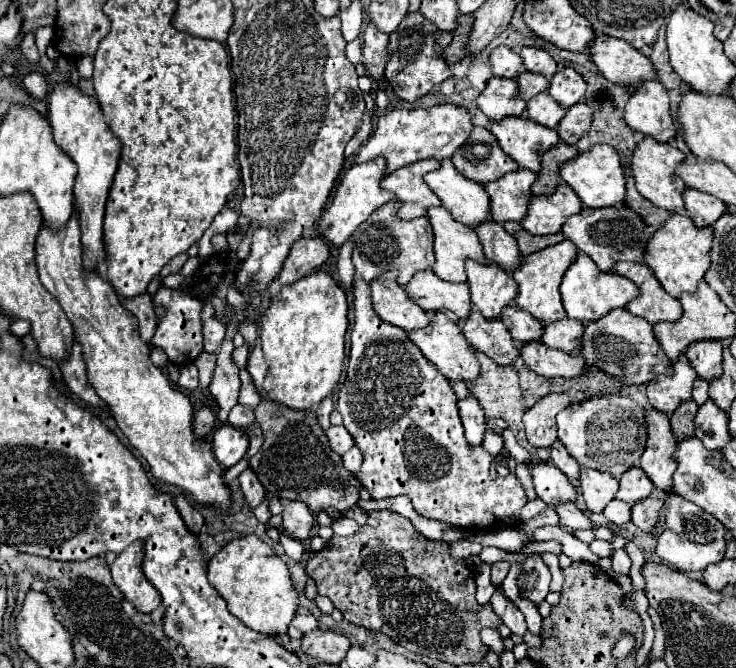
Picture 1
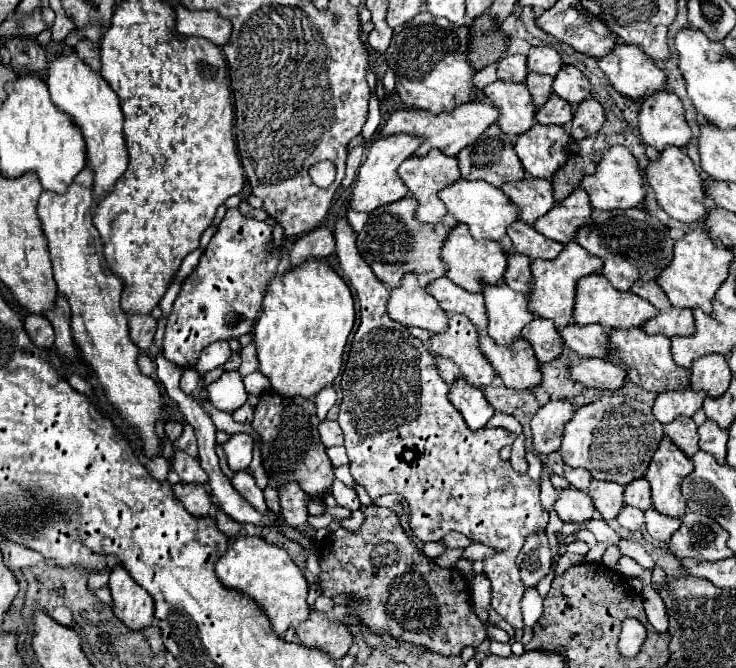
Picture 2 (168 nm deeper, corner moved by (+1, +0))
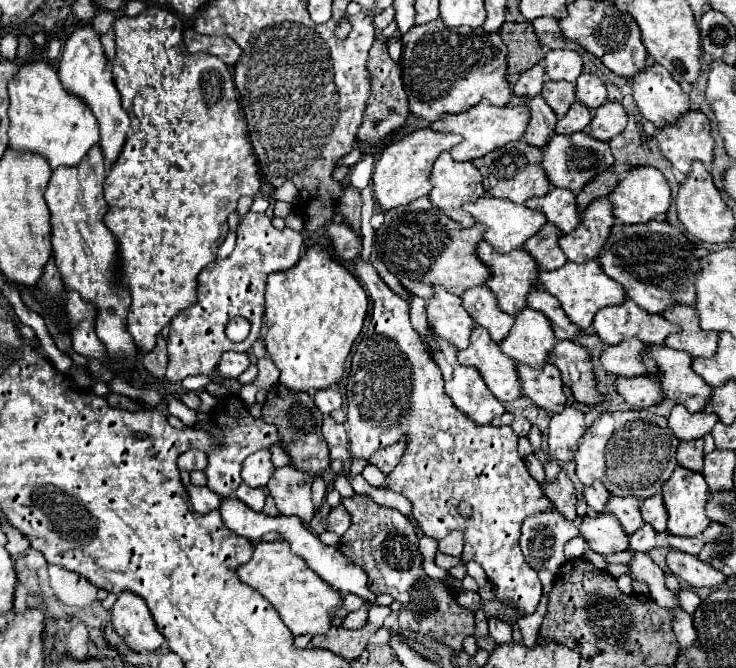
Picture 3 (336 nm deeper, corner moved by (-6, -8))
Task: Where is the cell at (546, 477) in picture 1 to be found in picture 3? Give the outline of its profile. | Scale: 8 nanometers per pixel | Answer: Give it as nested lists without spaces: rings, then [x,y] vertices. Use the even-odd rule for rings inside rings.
[[[609,512],[599,514],[595,518],[589,518],[589,516],[581,518],[579,530],[593,552],[613,554],[629,548],[627,532],[623,532],[623,526],[619,524],[619,520],[615,520],[615,516],[611,516]]]

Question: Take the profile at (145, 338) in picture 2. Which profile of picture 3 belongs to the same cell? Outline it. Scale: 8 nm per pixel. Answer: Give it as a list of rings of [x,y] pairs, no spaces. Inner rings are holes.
[[[159,336],[157,338],[157,346],[147,352],[143,356],[143,366],[145,370],[155,376],[155,378],[165,378],[165,368],[167,368],[167,344],[165,344],[165,338]]]

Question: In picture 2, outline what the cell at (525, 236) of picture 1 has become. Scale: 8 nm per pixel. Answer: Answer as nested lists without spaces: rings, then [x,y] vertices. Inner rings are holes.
[[[516,220],[516,224],[508,226],[508,238],[512,240],[516,252],[528,256],[530,260],[536,260],[536,258],[552,260],[564,248],[564,244],[538,234],[532,226],[524,224],[522,220]]]

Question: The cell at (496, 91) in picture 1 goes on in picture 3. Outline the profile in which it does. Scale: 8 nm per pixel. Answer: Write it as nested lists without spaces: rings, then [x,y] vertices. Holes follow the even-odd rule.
[[[541,96],[527,98],[525,104],[531,110],[531,122],[525,132],[525,142],[531,146],[537,146],[537,148],[545,148],[549,138],[555,132],[557,116],[555,116],[555,112],[551,112],[551,108],[547,106],[547,102]]]

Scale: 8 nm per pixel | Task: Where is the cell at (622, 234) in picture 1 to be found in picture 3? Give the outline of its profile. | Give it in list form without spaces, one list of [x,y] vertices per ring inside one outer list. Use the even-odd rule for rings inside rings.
[[[651,220],[647,224],[637,224],[637,226],[615,226],[615,250],[613,248],[603,248],[601,250],[601,266],[605,274],[613,280],[617,280],[623,288],[627,298],[631,298],[637,306],[645,308],[651,314],[663,314],[665,308],[677,306],[677,304],[687,304],[695,306],[695,276],[699,274],[699,258],[695,256],[695,244],[689,242],[689,238],[669,222],[659,222]]]

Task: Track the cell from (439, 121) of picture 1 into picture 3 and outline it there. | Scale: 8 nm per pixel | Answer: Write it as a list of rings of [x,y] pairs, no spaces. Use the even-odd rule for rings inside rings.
[[[481,102],[477,106],[473,106],[471,110],[463,112],[463,114],[449,114],[443,116],[441,120],[433,122],[431,128],[437,132],[453,132],[453,134],[461,134],[463,142],[457,144],[455,148],[451,148],[451,156],[459,162],[463,160],[475,160],[485,156],[487,152],[493,152],[495,148],[503,148],[503,144],[515,142],[515,140],[523,140],[523,134],[527,130],[529,124],[529,112],[527,106],[513,106],[513,108],[499,108],[493,106],[489,102]]]

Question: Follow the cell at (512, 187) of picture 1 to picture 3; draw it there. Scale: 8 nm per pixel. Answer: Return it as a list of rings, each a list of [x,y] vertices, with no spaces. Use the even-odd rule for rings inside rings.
[[[553,188],[547,196],[531,198],[525,202],[529,208],[535,208],[547,216],[547,220],[555,226],[559,226],[565,234],[571,232],[581,222],[581,212],[575,204],[575,192]]]

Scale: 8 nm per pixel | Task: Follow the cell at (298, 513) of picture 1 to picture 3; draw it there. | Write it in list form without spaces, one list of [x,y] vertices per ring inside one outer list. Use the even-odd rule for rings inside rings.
[[[283,466],[275,468],[267,488],[281,514],[295,514],[301,522],[309,522],[315,512],[311,502],[311,484],[313,476],[309,472],[297,470],[295,466]]]

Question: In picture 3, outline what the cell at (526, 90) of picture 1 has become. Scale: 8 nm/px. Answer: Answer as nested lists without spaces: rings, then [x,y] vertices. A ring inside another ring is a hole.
[[[545,82],[541,96],[553,108],[557,118],[563,118],[567,114],[567,108],[571,108],[571,104],[577,102],[575,84],[567,84],[567,82]]]

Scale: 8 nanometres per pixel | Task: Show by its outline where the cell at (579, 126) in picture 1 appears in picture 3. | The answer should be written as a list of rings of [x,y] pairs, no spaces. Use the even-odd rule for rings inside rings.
[[[605,102],[597,110],[593,110],[593,120],[587,128],[591,136],[597,140],[609,142],[613,136],[621,134],[627,126],[627,112],[621,104],[617,102]]]

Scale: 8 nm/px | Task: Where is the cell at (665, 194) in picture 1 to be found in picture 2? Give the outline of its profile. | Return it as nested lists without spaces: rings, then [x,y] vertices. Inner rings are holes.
[[[668,146],[660,152],[658,160],[650,160],[646,166],[646,180],[650,188],[656,194],[658,206],[670,214],[674,220],[680,222],[698,222],[704,220],[706,216],[706,206],[704,206],[704,188],[702,180],[694,168],[694,162],[676,146]]]

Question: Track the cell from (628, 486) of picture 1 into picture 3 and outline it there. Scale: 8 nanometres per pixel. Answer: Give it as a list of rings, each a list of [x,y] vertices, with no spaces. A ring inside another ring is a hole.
[[[661,494],[643,500],[641,502],[641,514],[643,514],[643,520],[647,524],[651,524],[659,532],[665,532],[665,528],[667,528],[667,510],[665,510]]]

